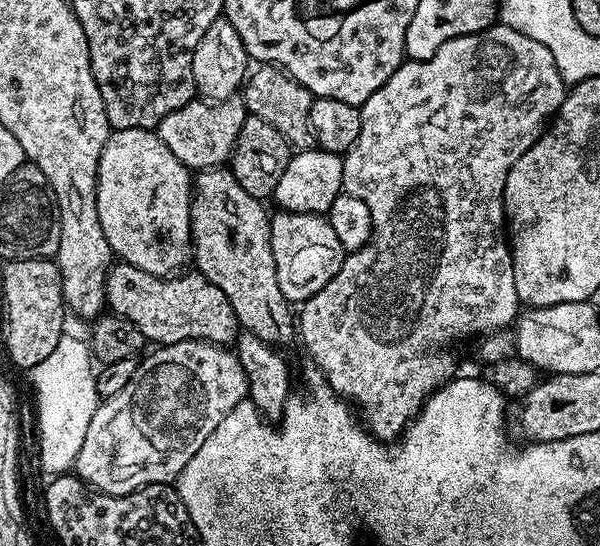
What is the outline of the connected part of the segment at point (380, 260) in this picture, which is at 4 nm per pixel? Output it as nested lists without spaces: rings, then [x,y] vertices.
[[[504,25],[488,27],[474,35],[455,37],[443,45],[429,59],[418,59],[402,63],[395,73],[367,101],[362,103],[361,128],[355,145],[343,156],[344,194],[359,197],[371,209],[373,236],[363,249],[346,254],[343,265],[335,277],[327,282],[321,292],[302,302],[299,309],[299,343],[309,350],[312,362],[325,374],[329,388],[342,399],[355,405],[364,426],[374,439],[393,441],[416,419],[426,399],[454,378],[453,359],[440,355],[441,347],[452,339],[465,339],[468,335],[484,337],[495,331],[504,331],[519,315],[519,300],[515,293],[513,252],[507,242],[505,221],[505,186],[507,173],[527,149],[542,135],[547,124],[556,116],[561,102],[565,100],[567,84],[555,65],[555,57],[539,41],[531,41],[523,33]]]

